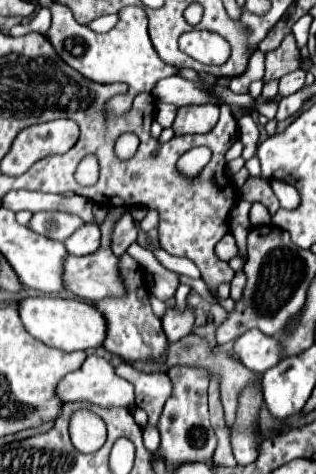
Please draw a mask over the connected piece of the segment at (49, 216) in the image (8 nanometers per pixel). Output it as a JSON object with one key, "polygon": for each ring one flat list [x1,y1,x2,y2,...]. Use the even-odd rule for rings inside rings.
{"polygon":[[39,211,31,217,29,221,29,229,51,237,55,241,63,241,67,239,77,227,81,227,83,221,71,213,63,213,63,211]]}

